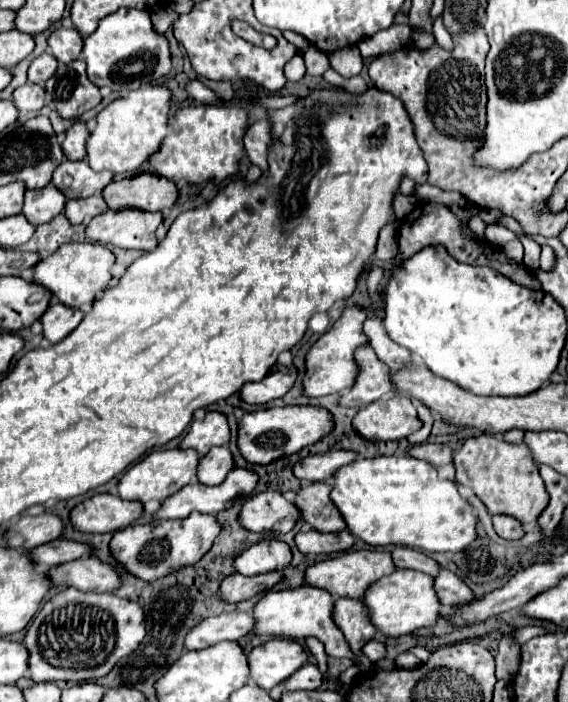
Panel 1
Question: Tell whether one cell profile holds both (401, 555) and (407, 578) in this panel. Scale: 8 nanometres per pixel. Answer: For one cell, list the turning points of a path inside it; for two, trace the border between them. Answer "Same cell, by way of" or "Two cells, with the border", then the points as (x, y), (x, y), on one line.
Two cells, with the border (396, 567), (415, 569), (416, 571), (422, 572), (423, 574), (433, 576)

